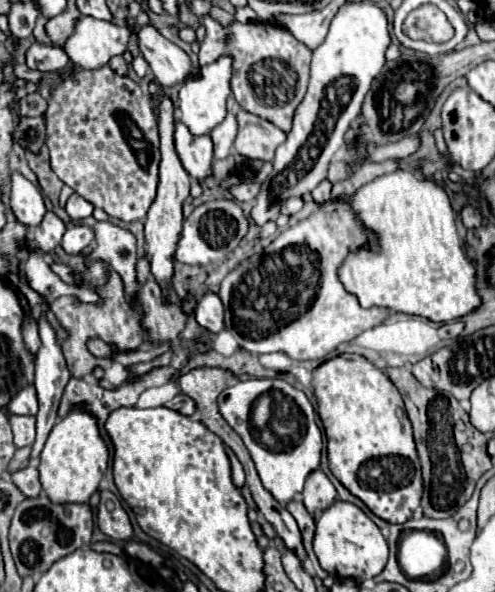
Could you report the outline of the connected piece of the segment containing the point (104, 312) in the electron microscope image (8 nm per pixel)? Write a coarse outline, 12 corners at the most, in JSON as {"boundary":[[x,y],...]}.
{"boundary":[[109,268],[95,292],[101,304],[61,296],[51,306],[75,378],[111,366],[87,342],[101,338],[119,350],[143,344],[139,314]]}

